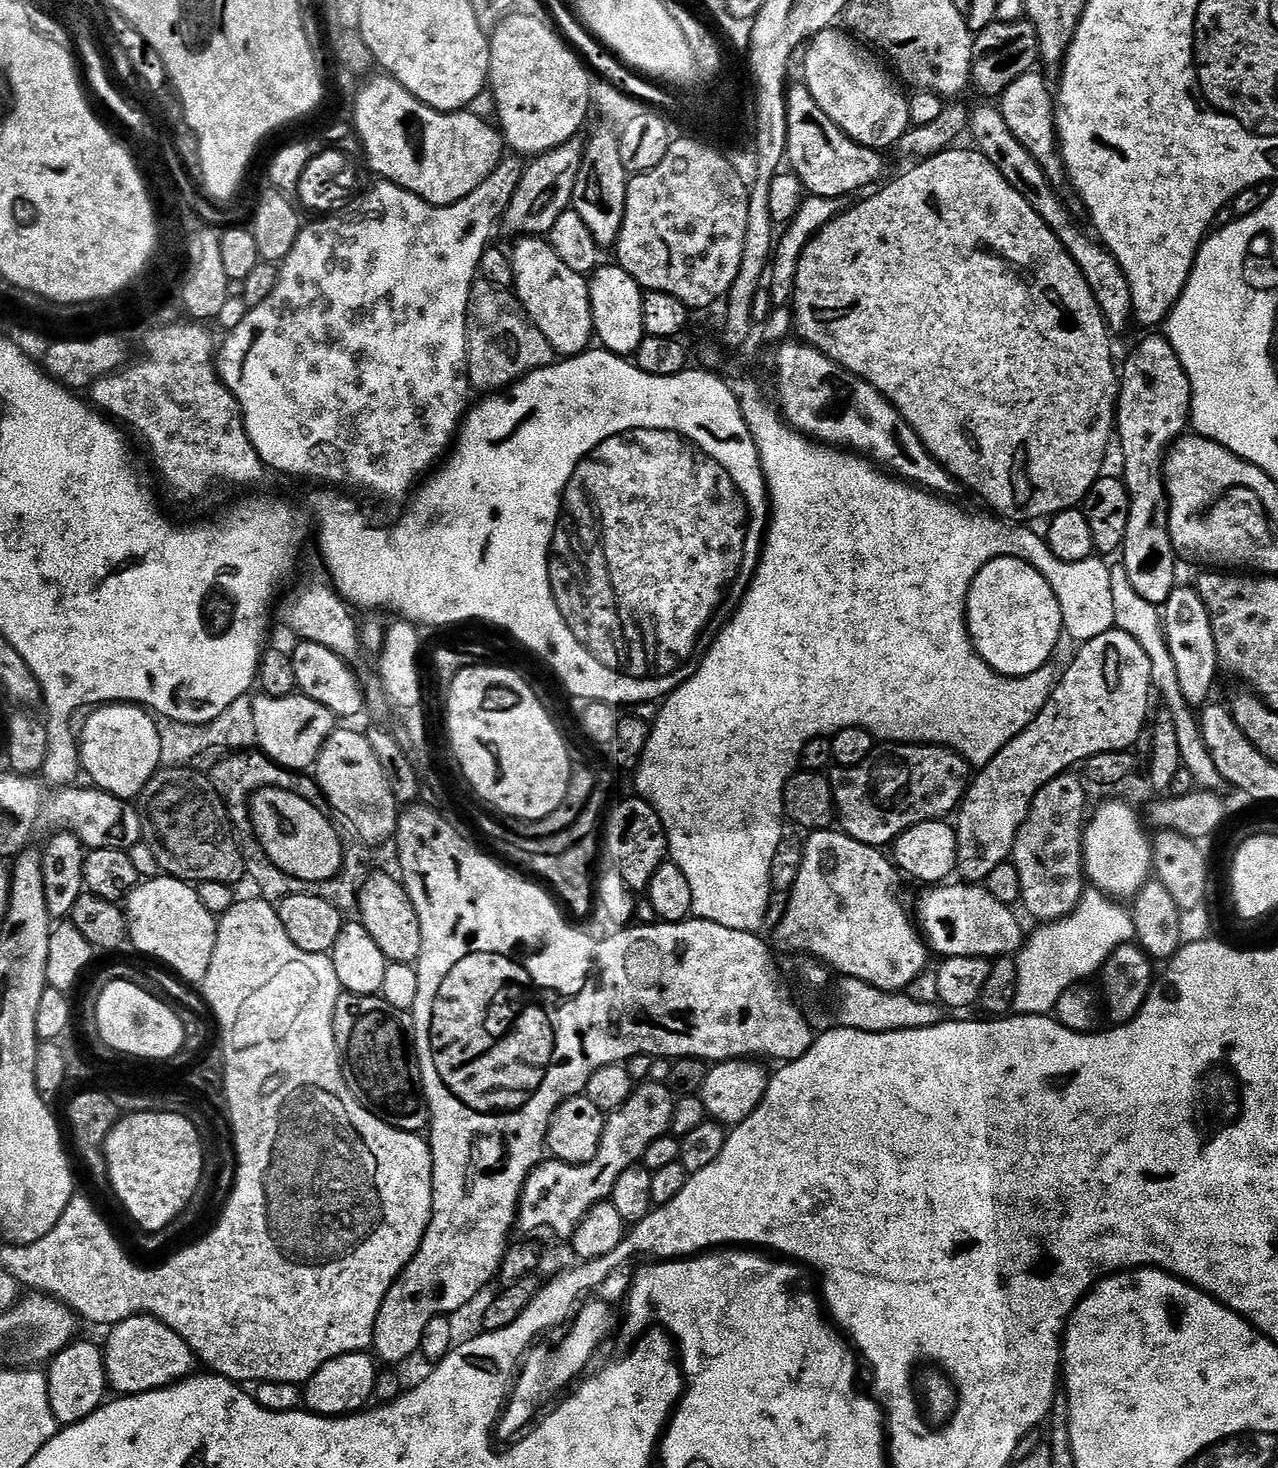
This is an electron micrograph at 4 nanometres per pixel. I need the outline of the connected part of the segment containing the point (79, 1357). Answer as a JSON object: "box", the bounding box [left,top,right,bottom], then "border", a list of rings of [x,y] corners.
{"box":[46,1338,108,1426],"border":[[[83,1338],[72,1341],[49,1361],[46,1375],[51,1412],[59,1425],[67,1426],[84,1420],[105,1401],[108,1383],[103,1349],[98,1344],[96,1346]]]}

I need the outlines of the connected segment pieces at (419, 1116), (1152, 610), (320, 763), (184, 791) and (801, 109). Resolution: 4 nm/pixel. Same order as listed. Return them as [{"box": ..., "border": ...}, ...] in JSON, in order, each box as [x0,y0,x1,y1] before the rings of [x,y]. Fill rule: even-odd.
[{"box":[334,992,430,1134],"border":[[[344,992],[335,1004],[334,1034],[340,1063],[354,1084],[356,1079],[355,1087],[363,1103],[391,1128],[420,1134],[429,1127],[430,1117],[408,1019],[409,1013],[390,1006],[379,994],[362,996]]]},{"box":[1110,566,1218,785],"border":[[[1123,566],[1112,568],[1110,583],[1114,598],[1115,627],[1130,634],[1130,638],[1134,638],[1134,642],[1138,642],[1138,646],[1142,646],[1142,650],[1146,650],[1146,658],[1150,658],[1152,687],[1155,695],[1159,699],[1160,696],[1164,699],[1163,707],[1166,709],[1168,717],[1172,719],[1174,734],[1178,734],[1178,750],[1182,750],[1182,762],[1187,775],[1190,777],[1193,772],[1196,772],[1195,776],[1200,776],[1200,780],[1204,780],[1204,785],[1216,784],[1218,772],[1212,772],[1214,758],[1210,758],[1210,750],[1206,750],[1206,742],[1202,738],[1197,713],[1194,711],[1193,705],[1188,704],[1186,698],[1182,698],[1182,686],[1178,686],[1174,654],[1170,654],[1170,646],[1164,641],[1164,622],[1161,609],[1155,604],[1146,602],[1146,598],[1142,598],[1142,594],[1138,594],[1138,590],[1134,590],[1134,586],[1130,586],[1130,578]]]},{"box":[314,727,398,845],"border":[[[337,727],[318,754],[314,779],[324,792],[329,809],[333,813],[336,811],[361,836],[357,837],[365,845],[380,844],[395,837],[398,803],[363,731]]]},{"box":[138,766,245,886],"border":[[[192,766],[161,767],[140,792],[138,813],[143,843],[148,843],[163,875],[196,886],[206,882],[236,886],[240,879],[245,879],[243,854],[228,809],[203,771]]]},{"box":[782,83,884,198],"border":[[[803,83],[789,87],[786,103],[782,111],[788,124],[787,163],[797,175],[803,189],[816,197],[848,198],[851,192],[859,188],[871,189],[875,180],[883,181],[884,160],[879,151],[854,142],[841,128],[829,118],[814,102],[814,98]],[[788,104],[788,105],[787,105]],[[791,164],[791,166],[790,166]],[[884,176],[884,177],[883,177]]]}]

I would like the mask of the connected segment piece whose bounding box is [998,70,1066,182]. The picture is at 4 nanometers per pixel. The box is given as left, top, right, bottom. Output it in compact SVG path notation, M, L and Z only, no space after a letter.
M1036 70L1027 72L1012 82L999 97L998 107L1006 126L1010 126L1010 134L1014 134L1014 138L1018 138L1018 142L1022 142L1028 153L1043 166L1049 180L1059 182L1066 176L1066 164L1060 161L1060 152L1056 149L1055 101L1051 89L1048 90L1038 73Z

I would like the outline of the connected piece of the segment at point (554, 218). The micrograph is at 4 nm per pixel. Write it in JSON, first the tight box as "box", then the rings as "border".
{"box":[502,138,585,237],"border":[[[580,138],[574,140],[567,140],[565,144],[563,144],[562,146],[552,148],[548,152],[541,152],[539,156],[529,159],[527,161],[524,173],[522,174],[522,178],[518,182],[518,190],[514,190],[514,198],[510,198],[510,206],[506,211],[504,211],[504,215],[502,217],[502,228],[504,224],[504,228],[508,232],[520,232],[516,234],[527,234],[530,236],[539,236],[539,237],[543,237],[545,234],[547,234],[548,231],[552,229],[552,227],[554,226],[554,222],[558,222],[558,218],[563,214],[563,212],[567,212],[569,211],[569,209],[573,207],[572,195],[574,194],[575,180],[578,178],[579,168],[582,166],[584,145],[585,141]]]}

